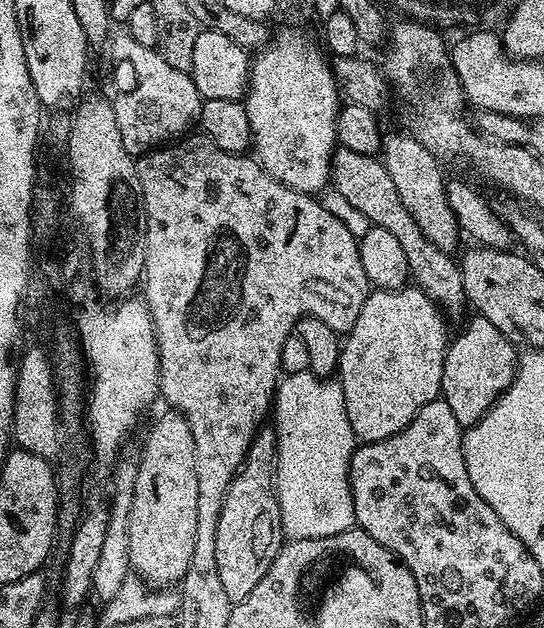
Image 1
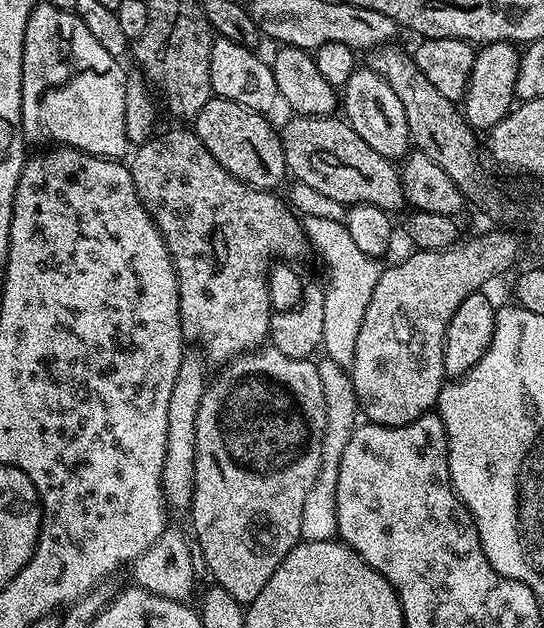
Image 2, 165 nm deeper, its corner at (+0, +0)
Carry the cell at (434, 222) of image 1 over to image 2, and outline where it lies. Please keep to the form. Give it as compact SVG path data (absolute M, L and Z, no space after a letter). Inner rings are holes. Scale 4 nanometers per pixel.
M366 66L357 67L356 72L350 74L350 82L344 84L342 116L358 134L358 138L362 138L362 142L370 146L370 150L378 150L378 154L393 162L408 155L410 141L406 110L402 110L402 102L398 99L398 94L394 94L394 90L390 90L388 83Z

